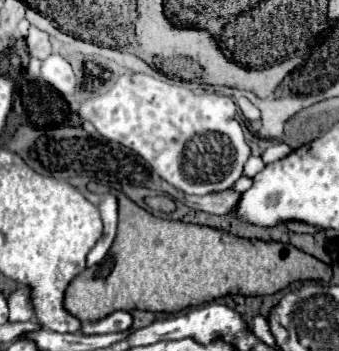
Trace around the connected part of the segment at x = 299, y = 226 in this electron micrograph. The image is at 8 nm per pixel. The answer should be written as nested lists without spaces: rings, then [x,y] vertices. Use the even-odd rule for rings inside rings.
[[[287,221],[285,225],[287,225],[289,231],[295,231],[295,233],[317,233],[317,231],[323,231],[323,229],[315,227],[315,225],[307,225],[303,221]]]

